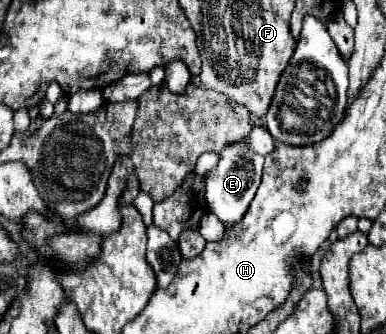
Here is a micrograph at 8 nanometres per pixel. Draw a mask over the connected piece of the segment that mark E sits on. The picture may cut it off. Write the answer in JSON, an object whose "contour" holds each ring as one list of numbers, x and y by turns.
{"contour":[[246,142,226,146,220,152,218,166,212,172,208,172,204,178,206,178,208,208,220,218,222,224,236,224,242,220,244,212,248,212,248,204,252,202,256,188,260,186,262,166,264,166,264,158,258,154,250,154]]}

